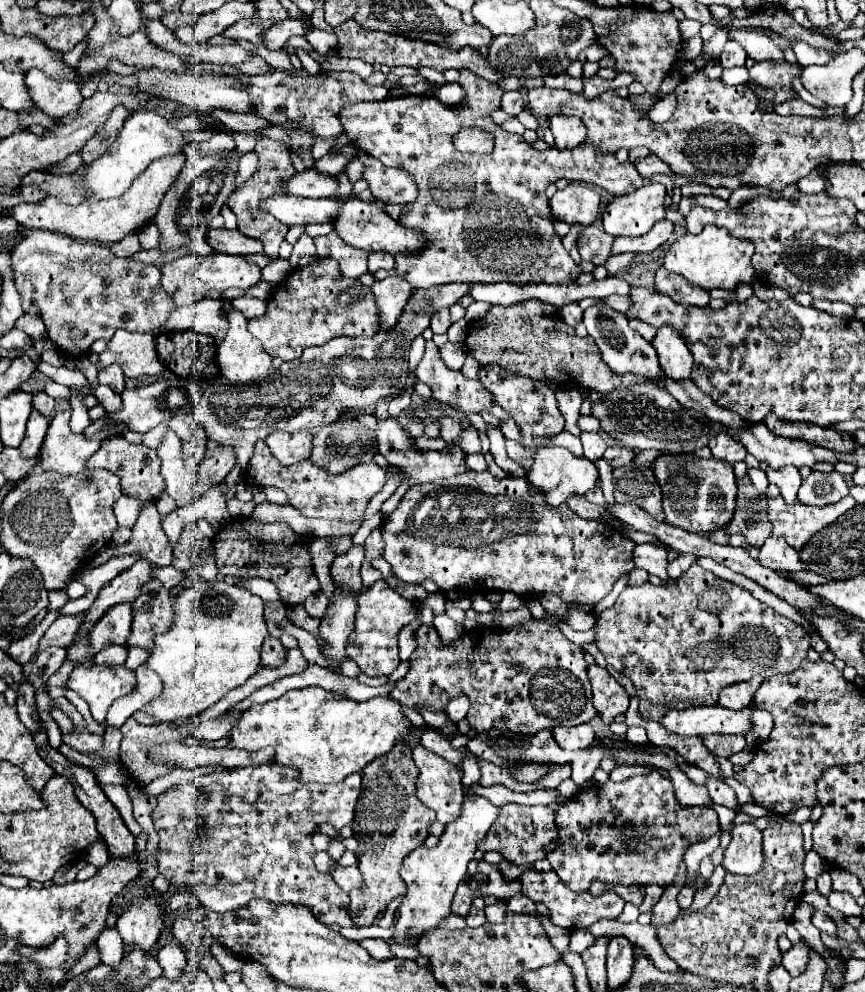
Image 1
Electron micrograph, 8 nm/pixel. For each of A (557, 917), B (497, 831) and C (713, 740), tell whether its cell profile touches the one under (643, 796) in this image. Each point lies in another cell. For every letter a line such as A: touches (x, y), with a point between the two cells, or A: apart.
A: touches (566, 885)
B: touches (558, 832)
C: apart

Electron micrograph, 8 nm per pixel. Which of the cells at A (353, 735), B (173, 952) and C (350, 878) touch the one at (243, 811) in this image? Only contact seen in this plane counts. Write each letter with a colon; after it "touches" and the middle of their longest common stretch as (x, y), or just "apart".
A: touches (314, 781)
B: apart
C: touches (337, 884)

